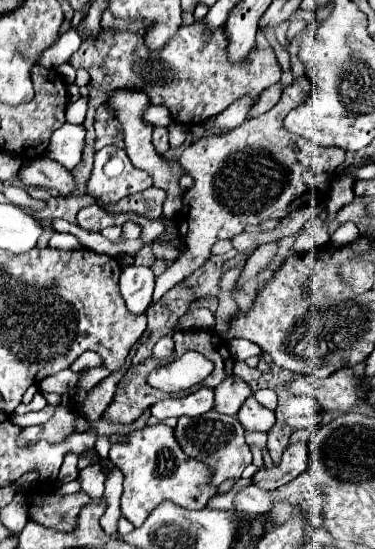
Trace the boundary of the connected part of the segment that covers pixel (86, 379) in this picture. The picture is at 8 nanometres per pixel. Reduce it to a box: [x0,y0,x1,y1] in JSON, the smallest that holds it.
[77,366,110,391]

